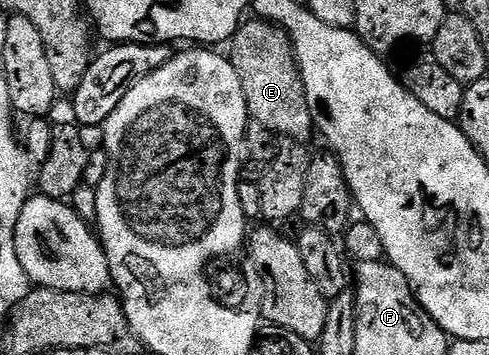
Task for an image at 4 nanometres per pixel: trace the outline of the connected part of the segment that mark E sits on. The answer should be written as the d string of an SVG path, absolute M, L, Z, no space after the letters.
M251 17L235 30L229 40L230 47L229 58L233 69L237 69L237 77L241 77L248 116L261 124L264 132L284 135L287 141L307 141L303 139L313 135L315 118L309 107L291 38L268 19Z

